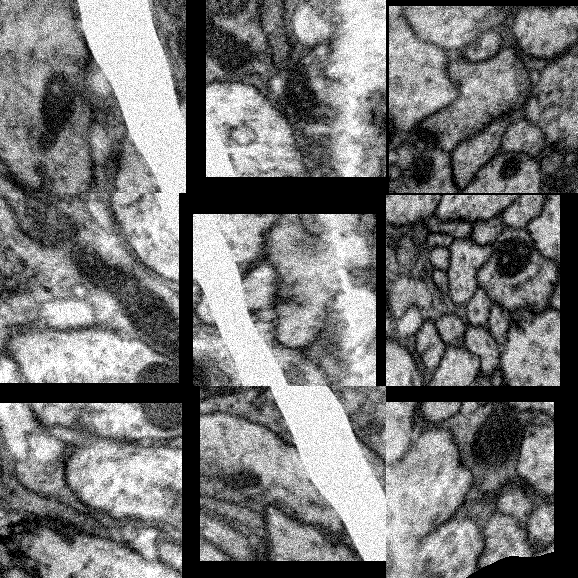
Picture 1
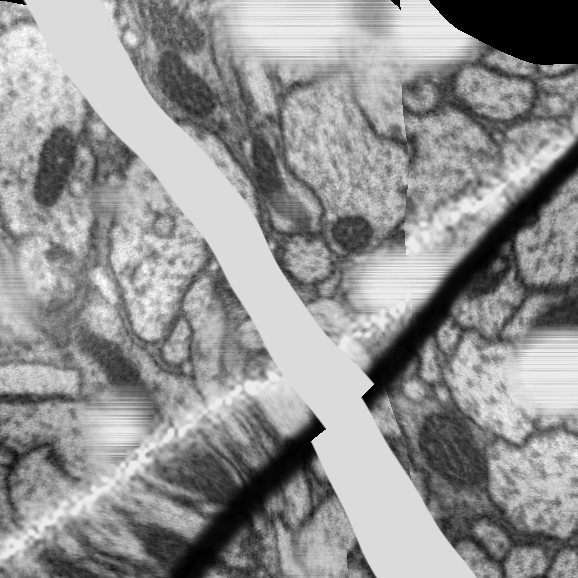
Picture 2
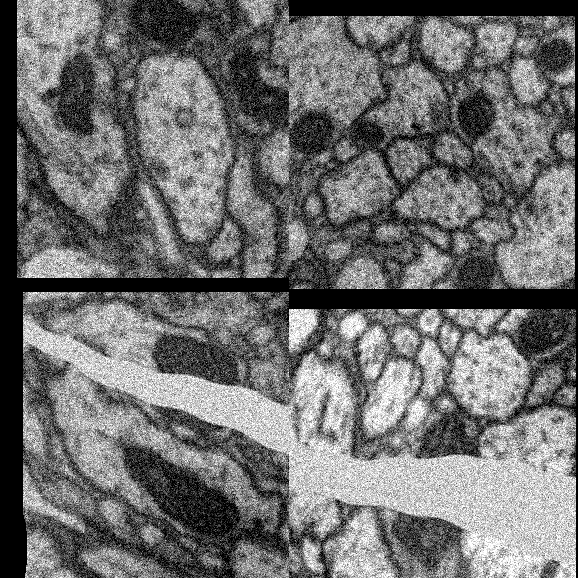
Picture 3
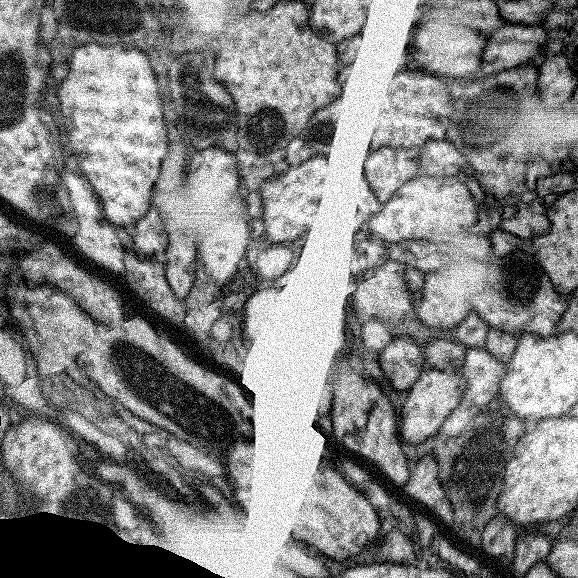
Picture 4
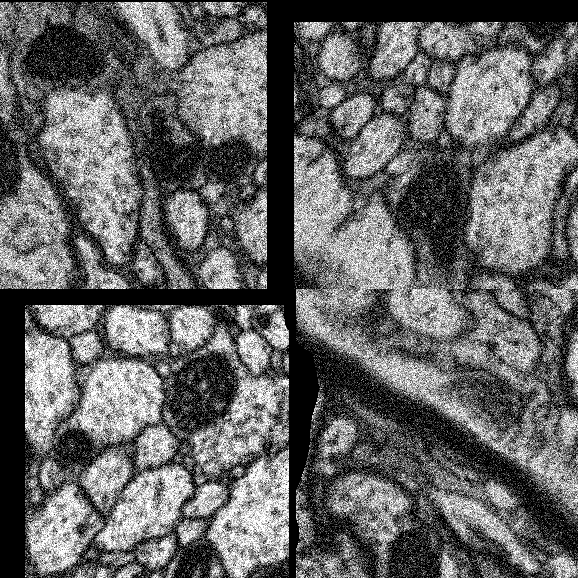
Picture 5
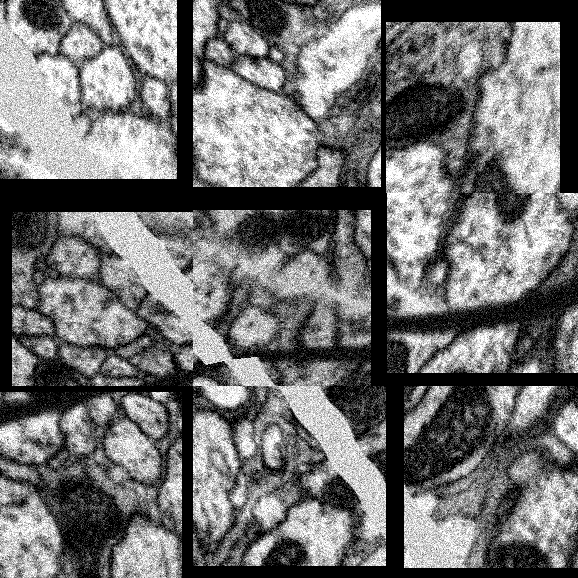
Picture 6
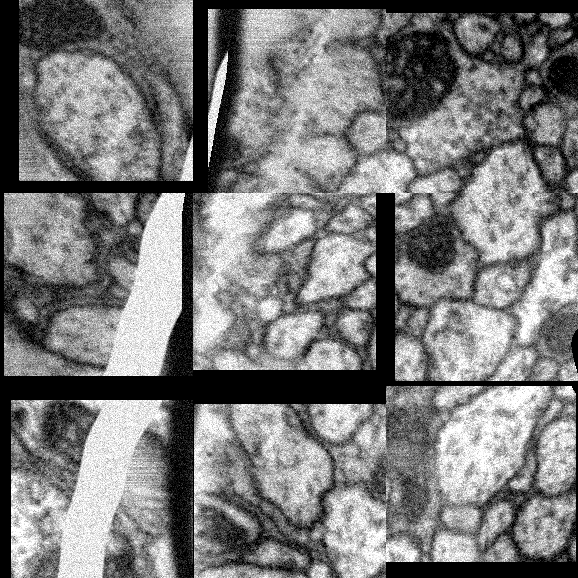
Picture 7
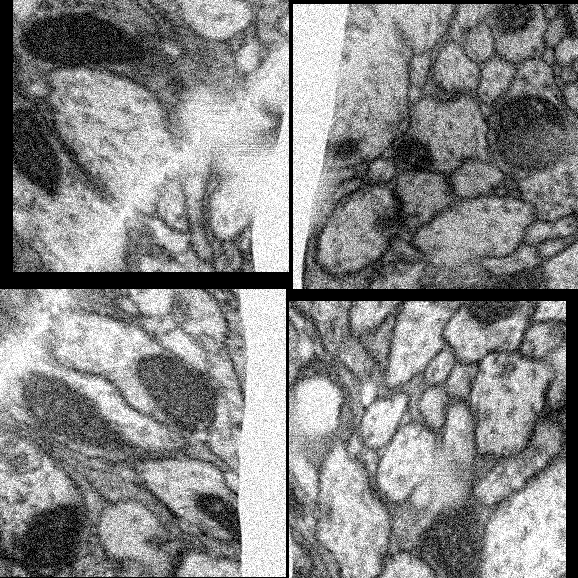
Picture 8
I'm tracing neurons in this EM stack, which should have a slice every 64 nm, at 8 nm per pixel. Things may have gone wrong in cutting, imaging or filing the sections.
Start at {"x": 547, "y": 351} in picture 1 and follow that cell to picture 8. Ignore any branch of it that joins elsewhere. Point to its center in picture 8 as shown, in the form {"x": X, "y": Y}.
{"x": 506, "y": 396}

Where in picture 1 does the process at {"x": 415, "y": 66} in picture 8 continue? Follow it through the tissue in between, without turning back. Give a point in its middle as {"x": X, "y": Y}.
{"x": 488, "y": 46}

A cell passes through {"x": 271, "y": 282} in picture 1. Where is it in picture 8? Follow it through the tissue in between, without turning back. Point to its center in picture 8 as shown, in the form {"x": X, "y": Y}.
{"x": 172, "y": 212}

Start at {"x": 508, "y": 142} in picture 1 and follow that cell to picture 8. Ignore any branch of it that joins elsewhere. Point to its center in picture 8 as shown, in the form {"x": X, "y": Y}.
{"x": 479, "y": 177}

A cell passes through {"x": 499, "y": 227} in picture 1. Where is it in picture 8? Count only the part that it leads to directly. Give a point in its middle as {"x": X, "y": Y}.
{"x": 550, "y": 248}

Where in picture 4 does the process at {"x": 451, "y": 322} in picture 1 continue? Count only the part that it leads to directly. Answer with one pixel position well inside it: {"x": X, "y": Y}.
{"x": 445, "y": 354}

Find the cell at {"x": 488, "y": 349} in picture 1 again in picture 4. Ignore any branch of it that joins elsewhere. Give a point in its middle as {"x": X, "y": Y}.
{"x": 485, "y": 373}

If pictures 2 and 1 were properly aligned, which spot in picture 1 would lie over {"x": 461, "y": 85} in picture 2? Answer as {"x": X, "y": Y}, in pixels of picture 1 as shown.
{"x": 513, "y": 31}

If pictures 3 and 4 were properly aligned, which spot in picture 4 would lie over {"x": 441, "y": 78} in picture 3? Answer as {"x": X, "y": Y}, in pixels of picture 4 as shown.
{"x": 449, "y": 81}

